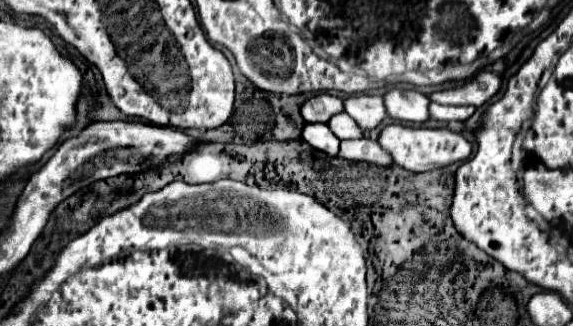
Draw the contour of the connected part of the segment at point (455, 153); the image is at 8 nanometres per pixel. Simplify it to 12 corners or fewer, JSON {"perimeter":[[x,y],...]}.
{"perimeter":[[391,124],[379,144],[395,164],[429,172],[463,162],[473,144],[449,128]]}

